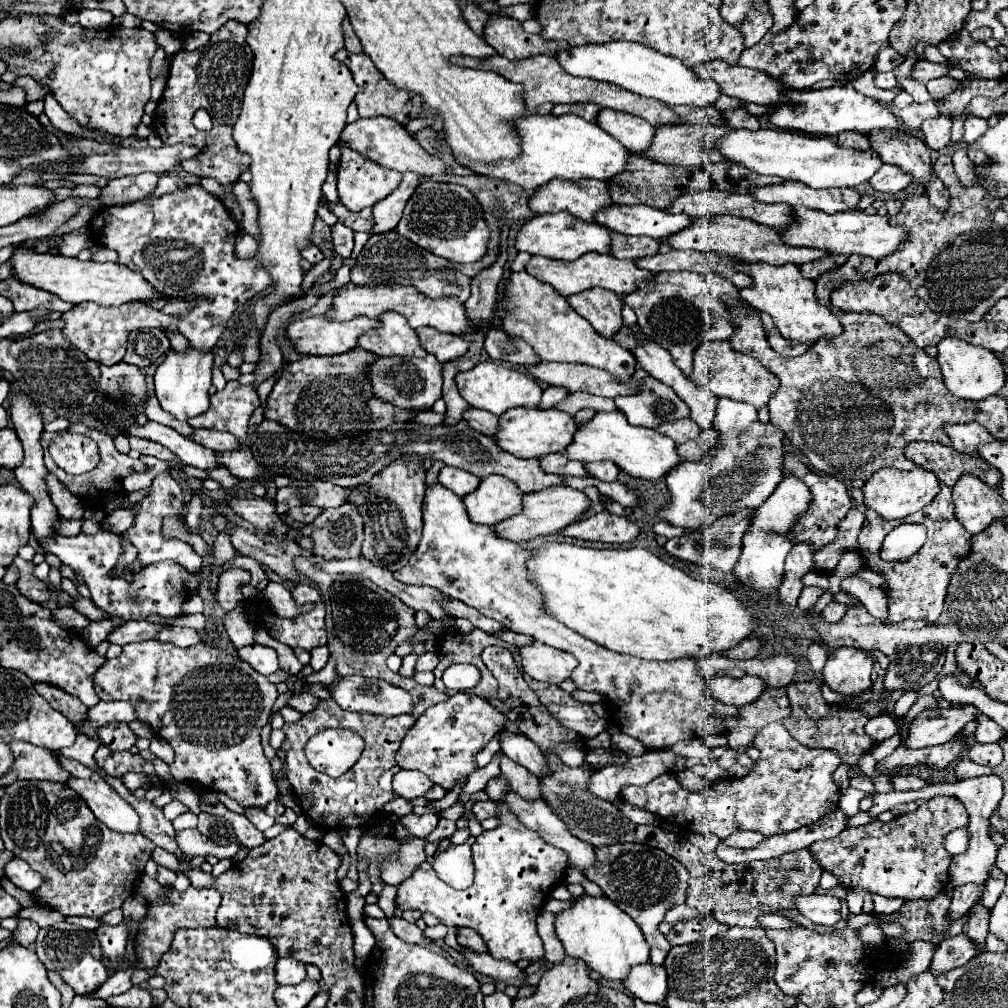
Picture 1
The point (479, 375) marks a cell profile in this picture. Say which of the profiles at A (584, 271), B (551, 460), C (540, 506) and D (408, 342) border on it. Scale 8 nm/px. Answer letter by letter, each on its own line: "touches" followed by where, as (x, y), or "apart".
A: apart
B: apart
C: apart
D: apart

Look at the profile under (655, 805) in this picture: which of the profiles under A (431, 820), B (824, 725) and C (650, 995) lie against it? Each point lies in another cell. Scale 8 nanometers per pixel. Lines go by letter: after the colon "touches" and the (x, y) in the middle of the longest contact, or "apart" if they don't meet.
A: apart
B: touches (807, 745)
C: apart

